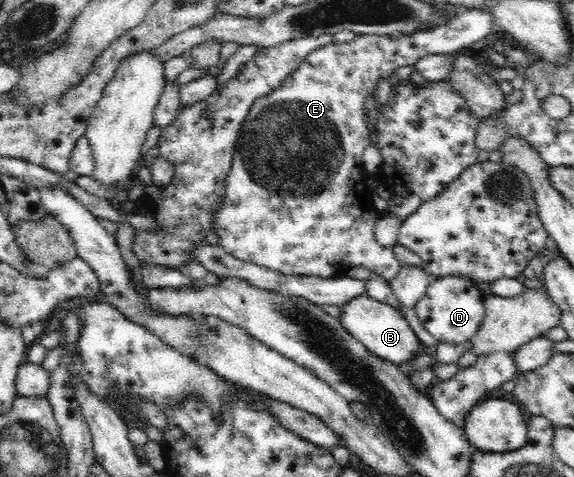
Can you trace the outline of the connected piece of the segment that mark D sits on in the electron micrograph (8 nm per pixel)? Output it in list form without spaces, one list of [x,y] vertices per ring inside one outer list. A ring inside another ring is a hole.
[[[446,275],[430,278],[424,294],[411,307],[414,308],[416,318],[420,320],[424,330],[427,330],[439,344],[452,343],[467,348],[484,322],[484,300],[484,292],[467,276]]]

